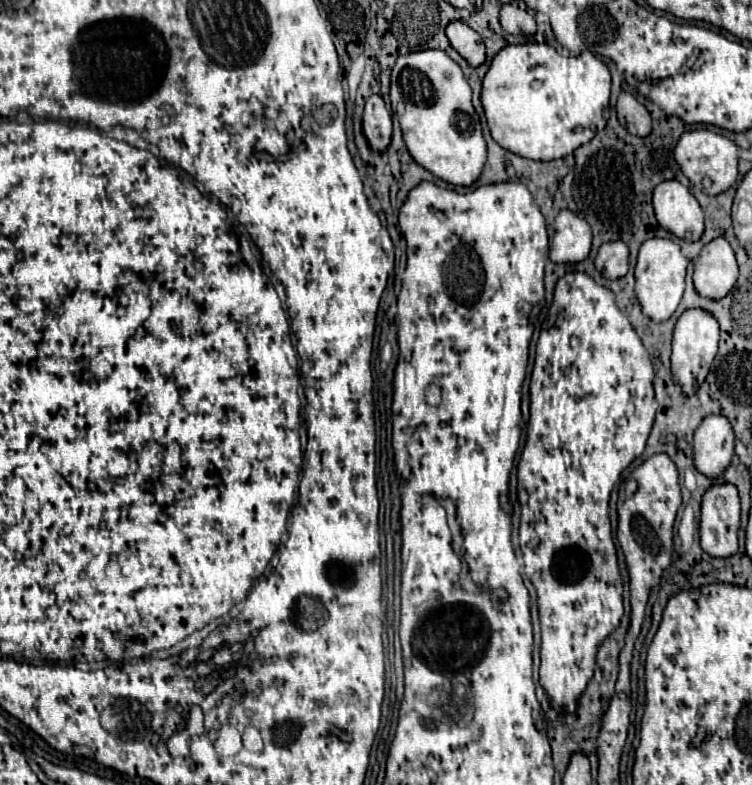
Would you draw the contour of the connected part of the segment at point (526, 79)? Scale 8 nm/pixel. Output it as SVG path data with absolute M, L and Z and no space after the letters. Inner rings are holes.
M546 42L506 46L494 56L484 76L480 102L486 114L490 134L504 150L510 150L530 160L556 160L590 142L596 132L606 126L604 112L610 104L610 70L600 58L590 52L566 58Z

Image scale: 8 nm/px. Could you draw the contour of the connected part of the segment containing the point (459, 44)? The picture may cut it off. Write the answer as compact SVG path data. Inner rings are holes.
M452 20L446 26L446 36L450 44L458 50L458 54L470 64L470 66L480 66L486 60L486 48L478 32L474 32L468 24L460 20Z

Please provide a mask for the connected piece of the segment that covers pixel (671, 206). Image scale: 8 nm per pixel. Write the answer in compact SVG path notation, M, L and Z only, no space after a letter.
M664 180L654 188L654 212L662 228L684 240L700 240L704 214L692 192L678 180Z

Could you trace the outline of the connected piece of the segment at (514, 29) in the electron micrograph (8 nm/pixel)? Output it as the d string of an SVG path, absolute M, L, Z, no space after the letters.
M504 4L502 6L500 24L510 34L534 34L536 32L534 18L526 10L518 8L516 4Z

